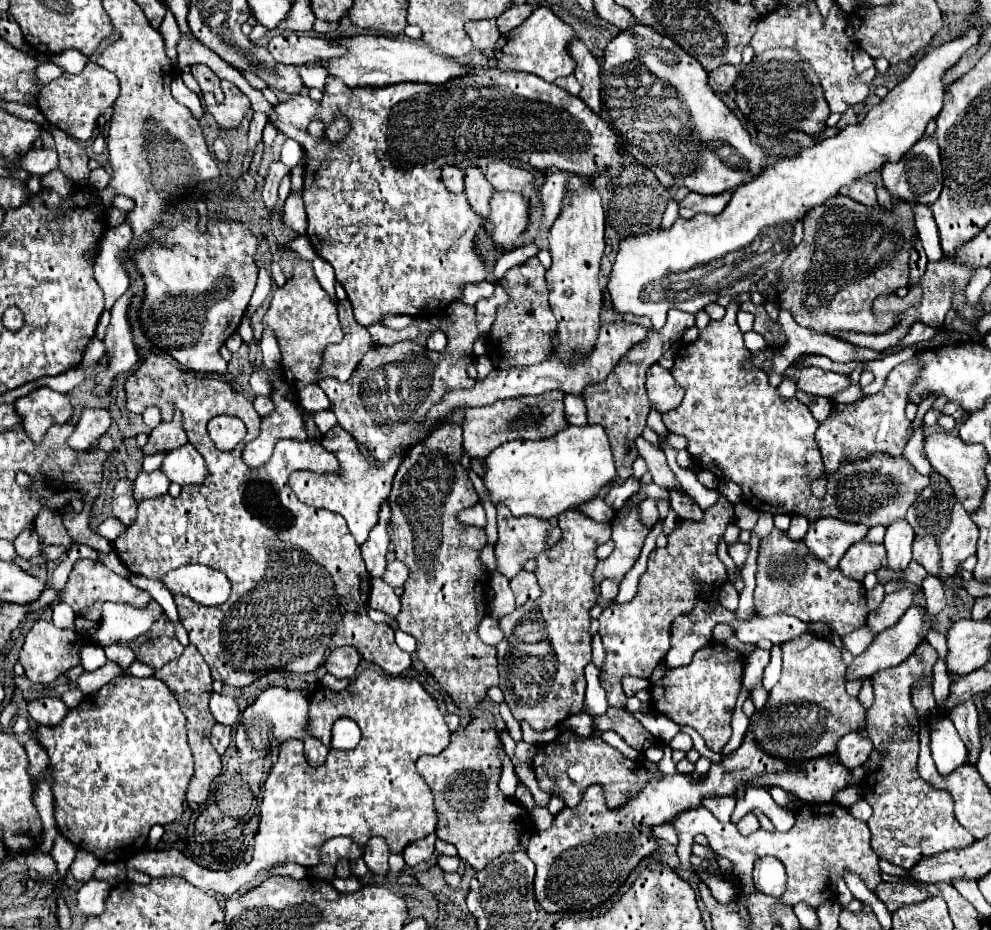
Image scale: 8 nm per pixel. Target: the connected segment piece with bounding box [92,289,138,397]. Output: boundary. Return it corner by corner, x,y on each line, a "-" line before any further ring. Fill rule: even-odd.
130,289
110,309
112,319
110,319
110,327
108,327
108,333
104,339
110,365
108,365
106,373
96,375
96,387
92,391
100,397
108,395
116,375
132,371
138,363
138,351
134,345
134,335
132,335
132,327
130,327
130,319
128,319
128,307
132,303
132,297
134,297
134,293

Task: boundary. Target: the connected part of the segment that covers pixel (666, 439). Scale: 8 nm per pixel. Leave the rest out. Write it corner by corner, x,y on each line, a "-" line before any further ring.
666,433
664,437
660,437
660,445
662,445
662,447
664,447
664,445
670,445
670,447
674,447
676,451
680,451
680,449
684,449
684,447
686,447
686,439
684,439
684,437
680,437
680,435

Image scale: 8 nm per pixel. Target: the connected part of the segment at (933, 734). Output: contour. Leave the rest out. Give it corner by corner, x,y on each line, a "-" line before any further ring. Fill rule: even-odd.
940,717
930,725
930,739
932,757
940,773
950,773
952,769
968,763
968,749
948,717

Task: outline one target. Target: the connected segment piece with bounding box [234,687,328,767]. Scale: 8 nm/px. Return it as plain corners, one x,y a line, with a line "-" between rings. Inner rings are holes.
270,687
266,689
246,711
242,713
242,721
236,727
236,747
244,761
256,761
258,757
264,757
270,753
270,747
276,743
282,743
284,739
302,739
306,743
306,761
316,767
326,761
328,747
324,747
318,739
312,739
306,735
306,723
308,723
308,693
304,689
284,689
284,687

